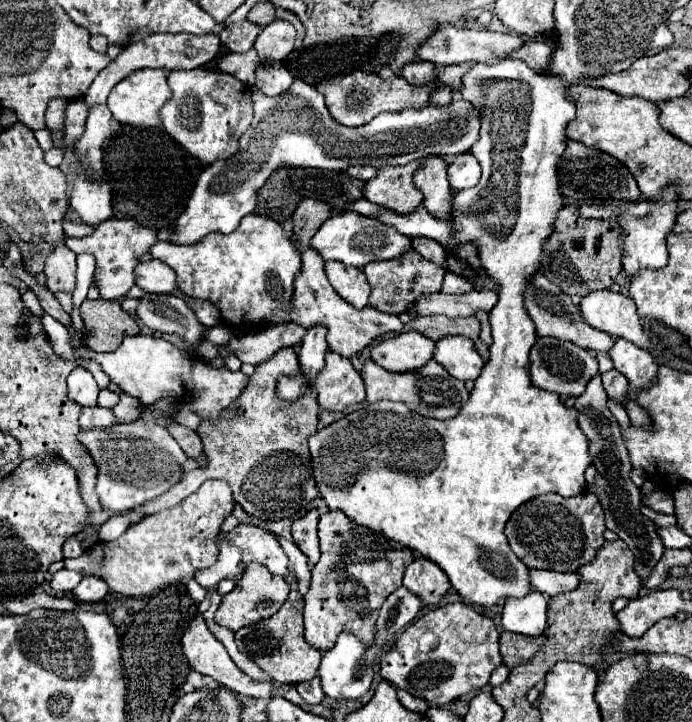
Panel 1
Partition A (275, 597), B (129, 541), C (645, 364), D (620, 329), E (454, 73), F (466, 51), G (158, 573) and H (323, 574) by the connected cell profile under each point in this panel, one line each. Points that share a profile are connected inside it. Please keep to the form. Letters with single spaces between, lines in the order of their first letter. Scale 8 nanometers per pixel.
A
B G
C
D
E
F
H

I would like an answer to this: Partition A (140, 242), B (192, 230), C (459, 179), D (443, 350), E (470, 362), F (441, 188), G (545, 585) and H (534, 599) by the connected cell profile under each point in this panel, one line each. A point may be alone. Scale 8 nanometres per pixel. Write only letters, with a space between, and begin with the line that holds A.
A
B
C
D E
F
G
H

